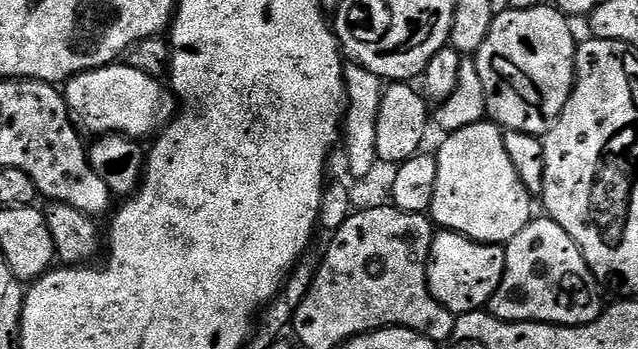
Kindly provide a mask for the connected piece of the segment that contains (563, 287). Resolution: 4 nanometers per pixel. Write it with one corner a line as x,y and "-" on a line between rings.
536,216
533,217
531,222
526,224
526,228
522,228
522,232
518,232
518,236
514,236
507,242
504,252
504,275
494,292
494,296
488,301
486,310
487,313
493,314
495,318
500,318
503,322
547,322
549,326
585,326
590,324
595,318
600,317
602,313
600,298
596,295
596,286
598,287
597,279
593,278
592,269
586,264
578,244
574,244
571,236
553,218

